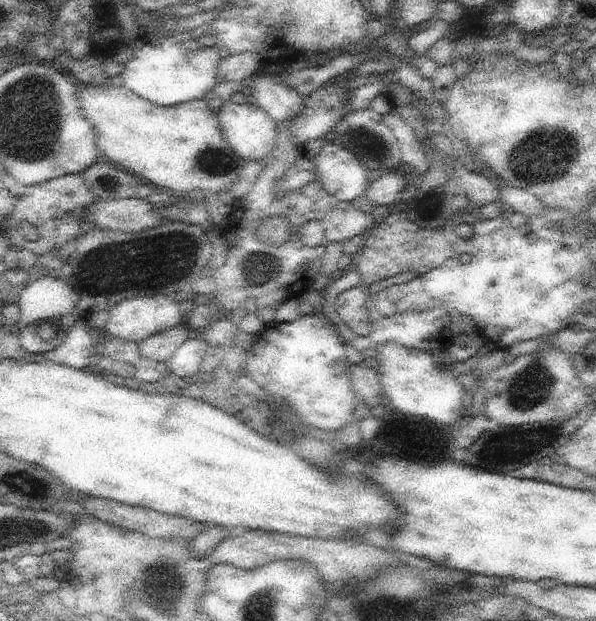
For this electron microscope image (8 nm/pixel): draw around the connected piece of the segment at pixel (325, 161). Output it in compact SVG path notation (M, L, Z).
M324 142L313 162L318 181L337 200L351 202L365 195L371 184L369 171L345 147Z

